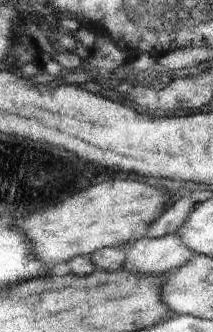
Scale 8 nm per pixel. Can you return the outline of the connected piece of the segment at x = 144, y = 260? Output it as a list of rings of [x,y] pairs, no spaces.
[[[165,234],[161,238],[147,238],[136,240],[130,244],[126,249],[126,270],[131,270],[135,274],[155,274],[164,275],[173,268],[181,268],[185,266],[191,258],[195,258],[197,252],[187,248],[181,240],[179,240],[179,234]]]

